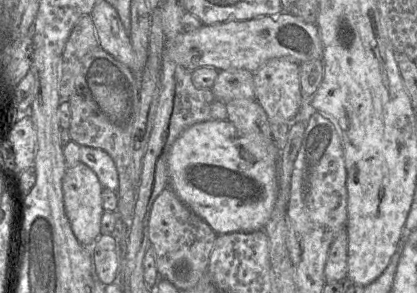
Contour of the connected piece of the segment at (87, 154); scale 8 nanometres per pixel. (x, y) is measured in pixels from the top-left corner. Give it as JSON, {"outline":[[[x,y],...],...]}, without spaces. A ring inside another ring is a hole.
{"outline":[[[80,146],[80,162],[93,170],[103,188],[112,191],[118,189],[118,172],[113,159],[108,153],[98,148]]]}

